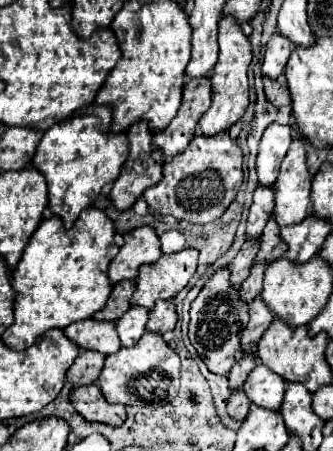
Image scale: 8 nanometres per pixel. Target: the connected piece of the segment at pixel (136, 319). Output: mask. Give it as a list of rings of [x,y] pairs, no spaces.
[[[131,305],[125,315],[117,321],[117,331],[121,337],[123,347],[133,347],[141,335],[145,333],[145,323],[147,323],[149,311],[139,305]]]

